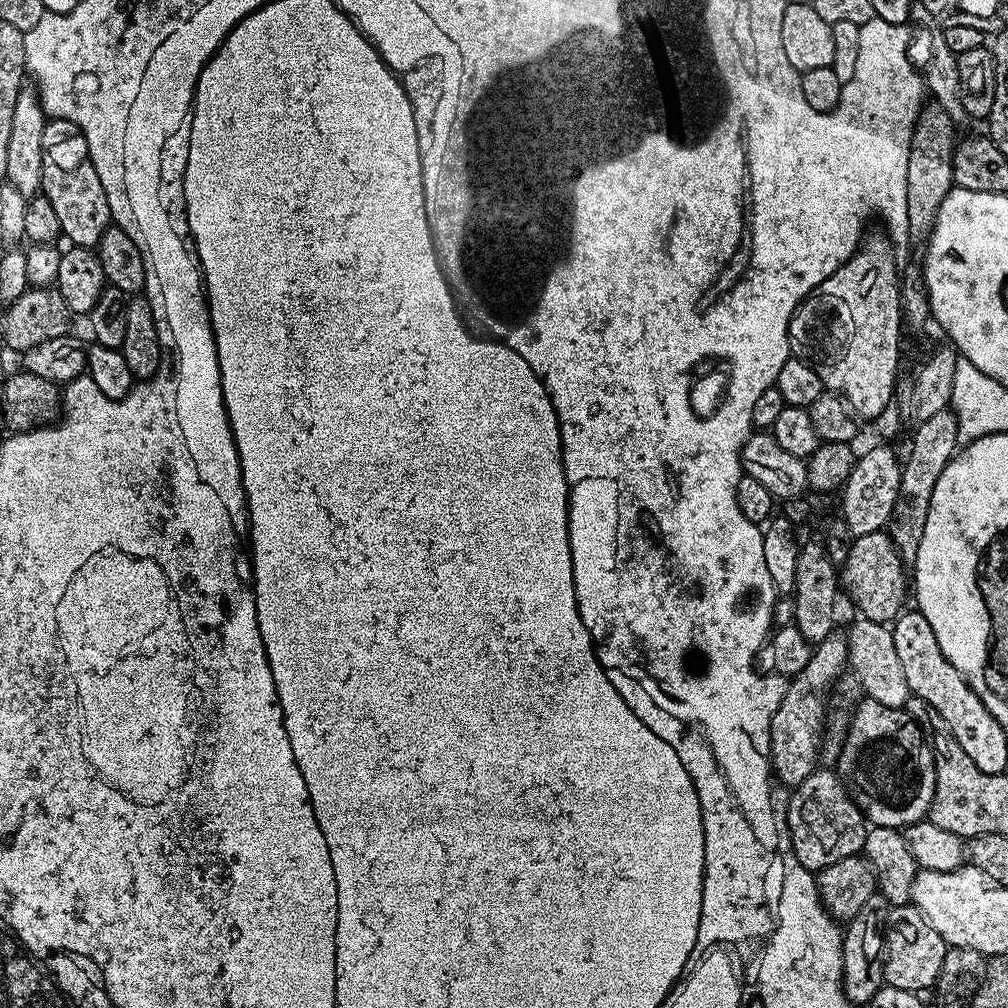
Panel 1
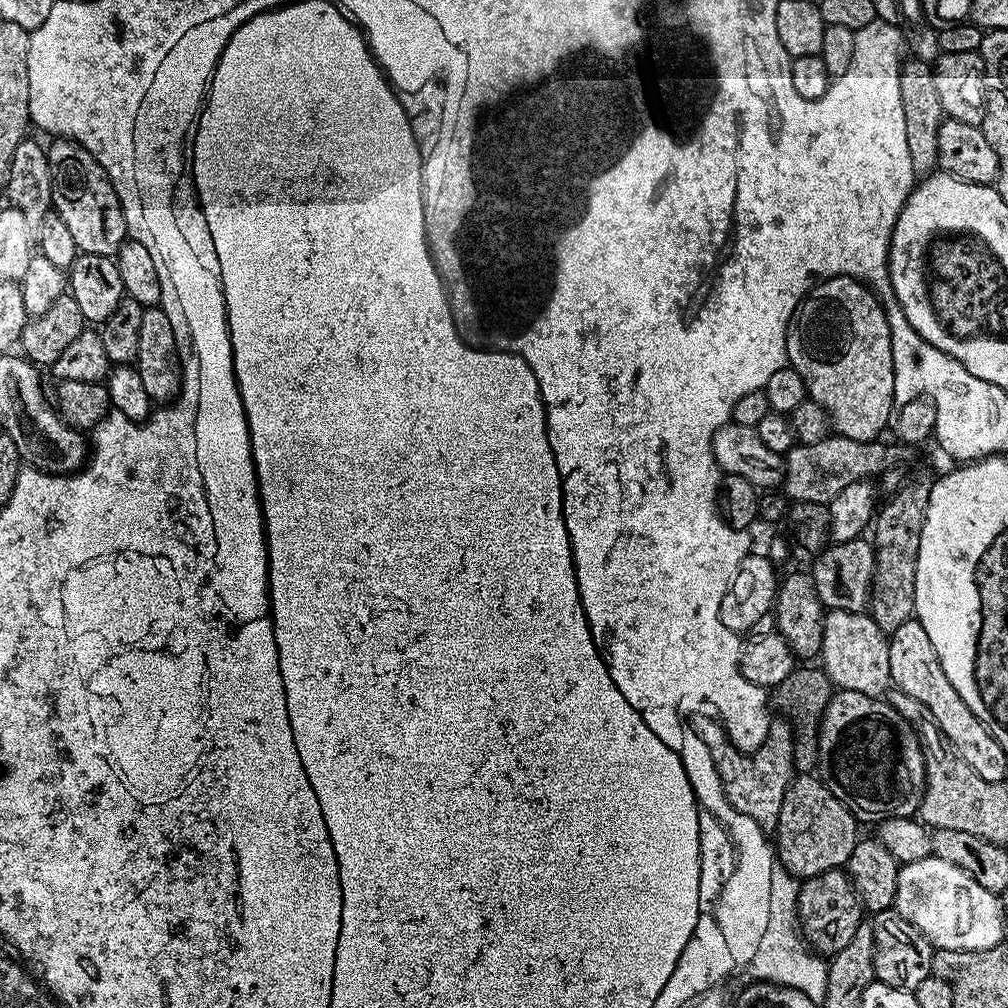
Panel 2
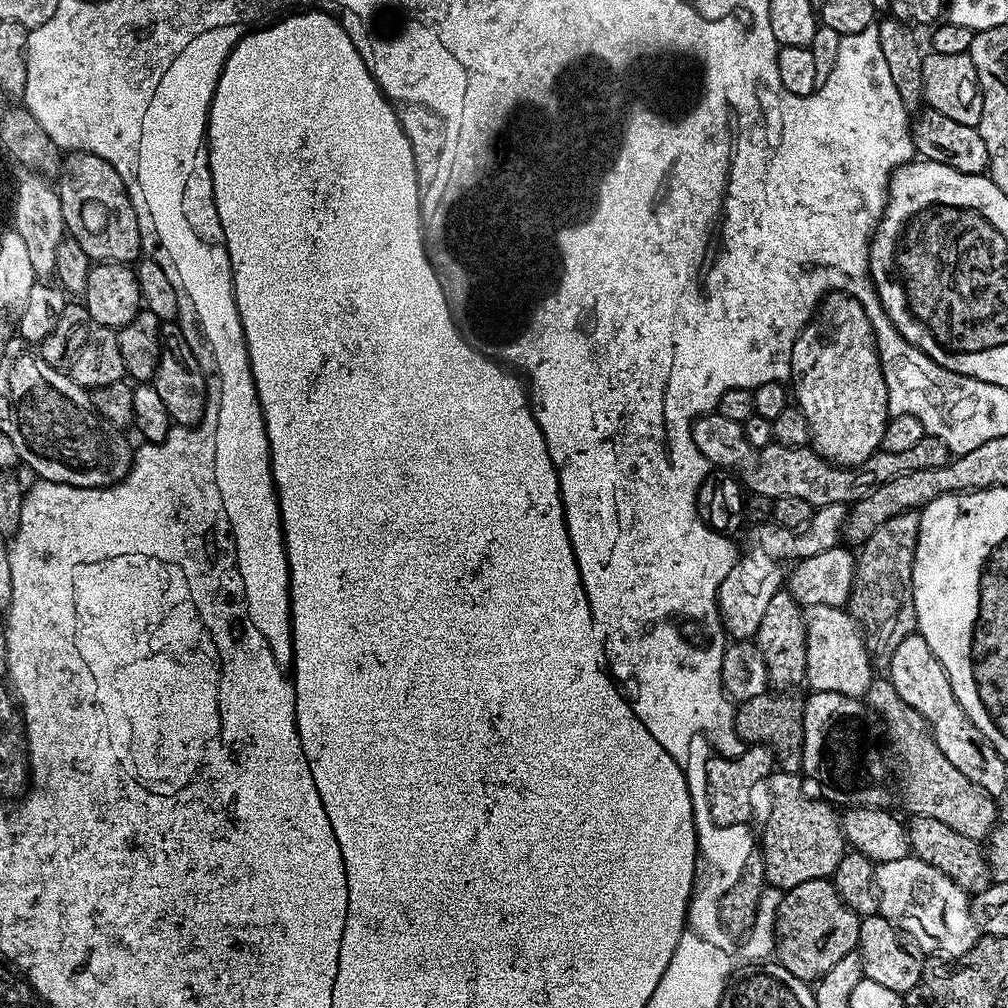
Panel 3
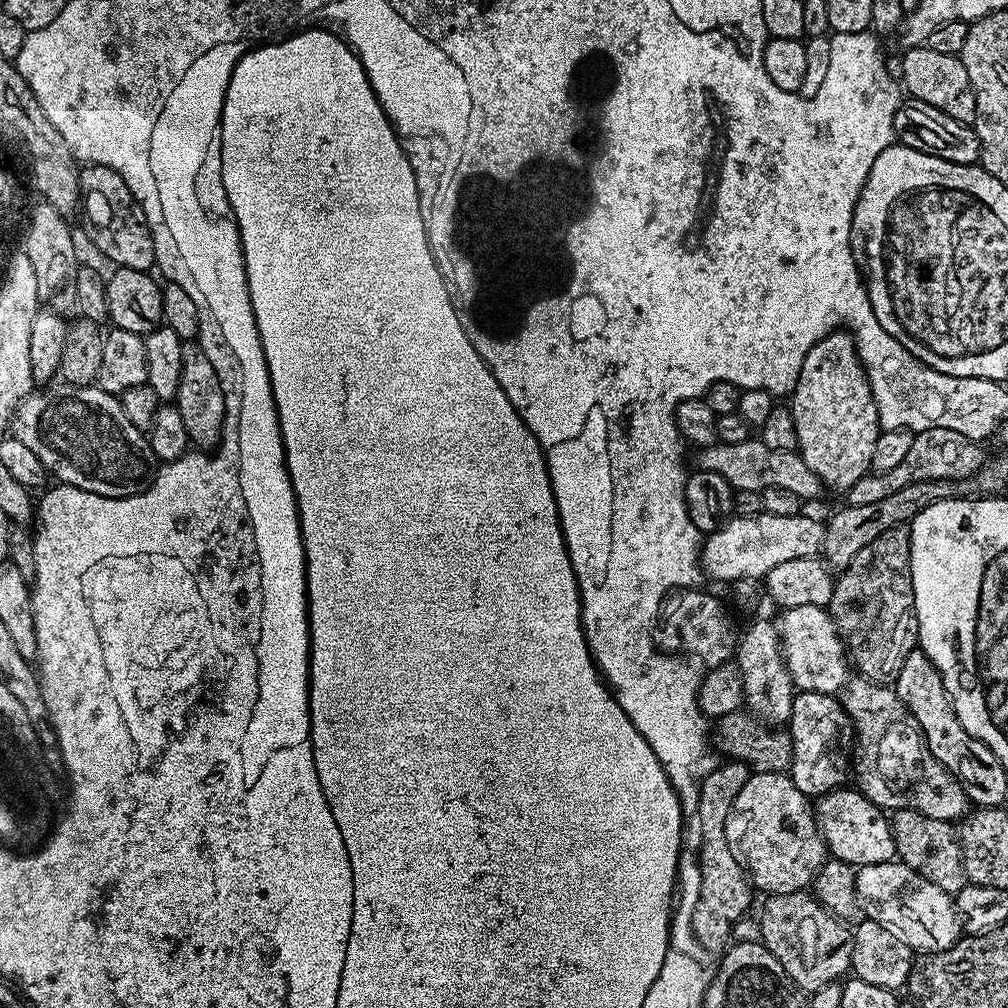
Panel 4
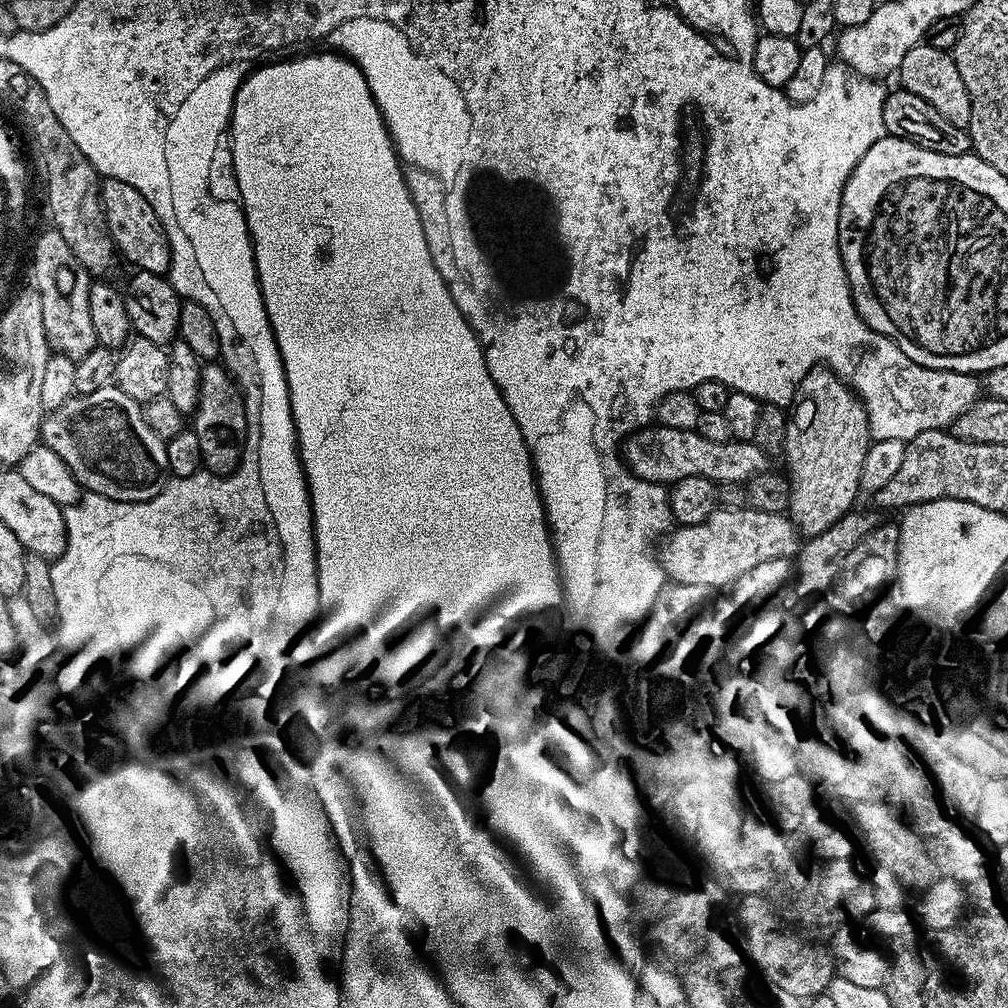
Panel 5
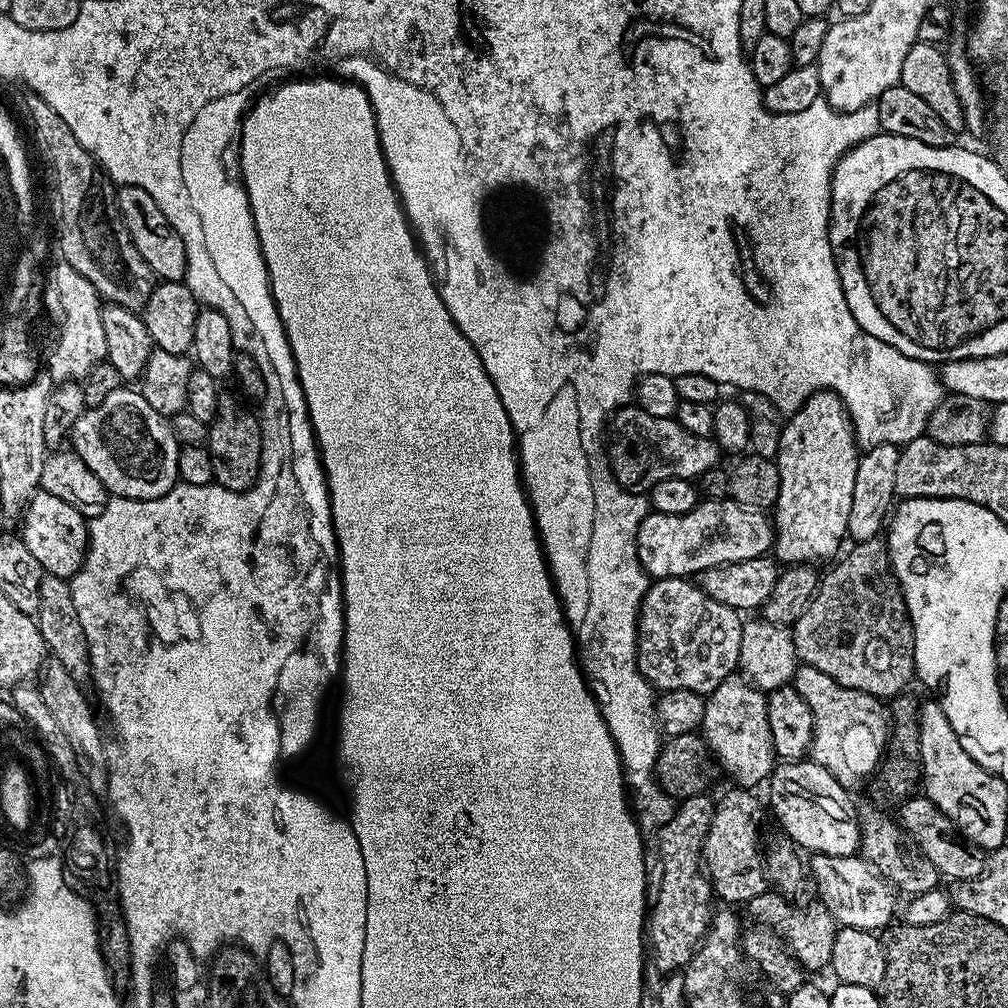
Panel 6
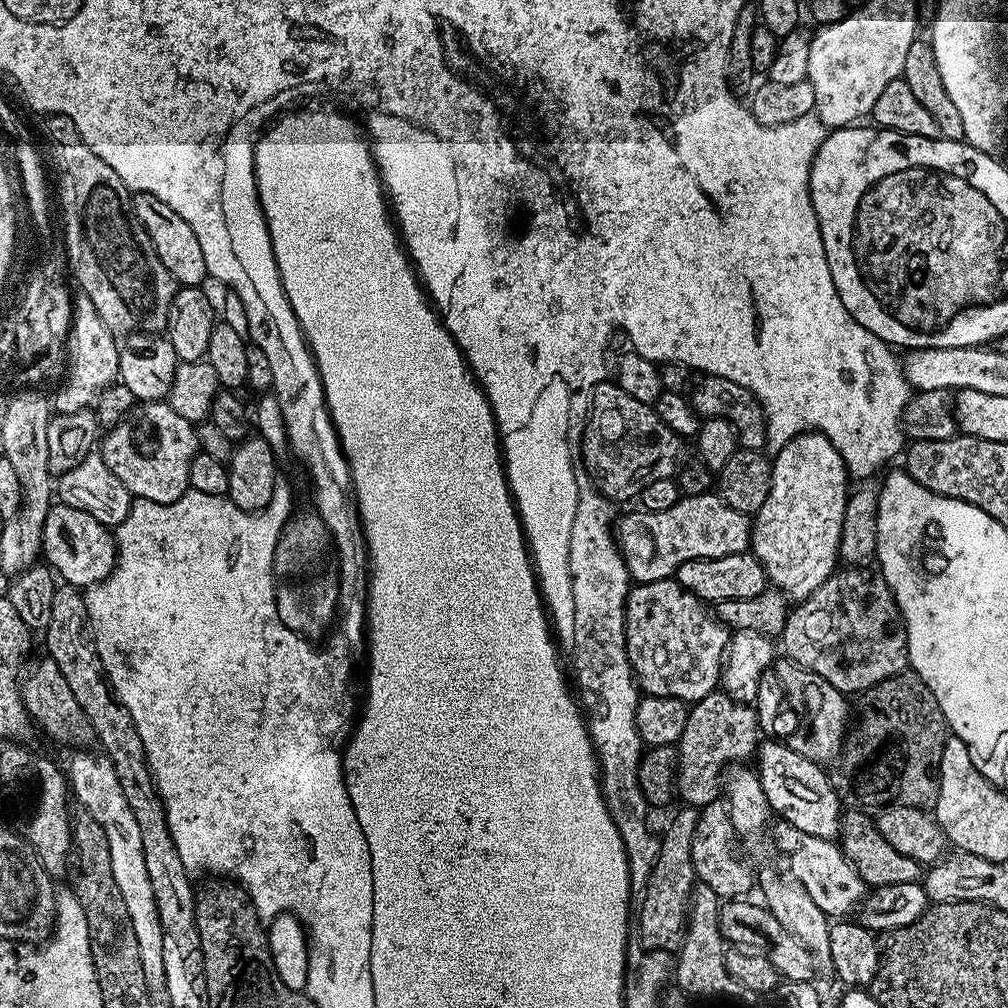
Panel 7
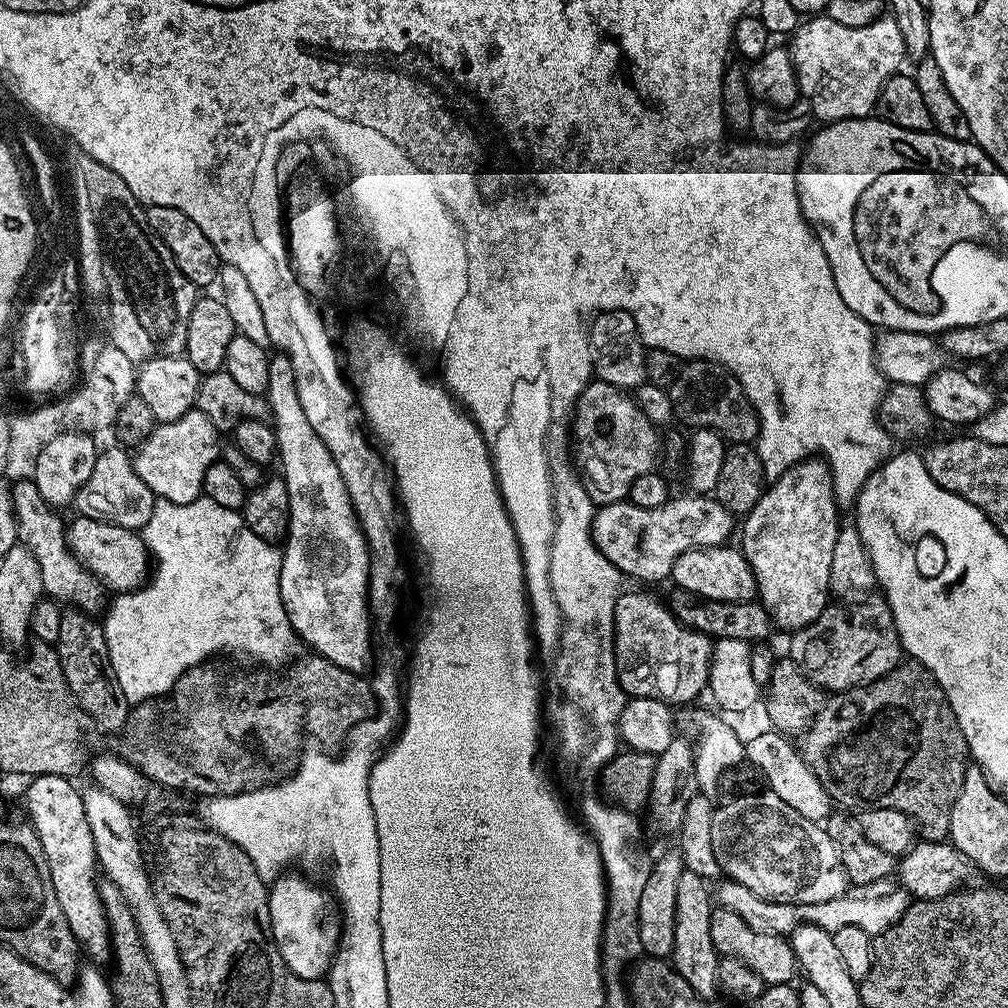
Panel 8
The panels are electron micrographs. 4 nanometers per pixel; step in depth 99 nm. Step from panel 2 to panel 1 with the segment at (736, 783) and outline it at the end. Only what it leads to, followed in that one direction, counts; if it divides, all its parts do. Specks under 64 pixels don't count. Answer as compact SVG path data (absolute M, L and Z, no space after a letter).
M833 630L821 644L813 647L810 662L806 662L803 670L787 681L782 702L770 723L768 748L771 770L780 784L798 785L816 771L820 752L822 756L822 733L826 728L826 693L845 675L848 667L845 633Z

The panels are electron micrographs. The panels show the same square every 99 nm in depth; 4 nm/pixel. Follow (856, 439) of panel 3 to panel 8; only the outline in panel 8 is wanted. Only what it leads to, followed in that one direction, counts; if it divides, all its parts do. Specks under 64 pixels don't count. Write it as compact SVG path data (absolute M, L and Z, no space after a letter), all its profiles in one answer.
M820 458L790 466L765 487L760 501L746 513L744 537L738 541L746 562L756 575L759 603L772 616L777 629L810 626L830 603L830 557L834 538L842 527L832 490L832 471Z

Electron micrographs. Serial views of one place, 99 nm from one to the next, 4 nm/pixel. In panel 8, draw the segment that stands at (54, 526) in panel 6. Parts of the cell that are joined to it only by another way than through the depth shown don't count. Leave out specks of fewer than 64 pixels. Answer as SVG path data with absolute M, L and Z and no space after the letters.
M77 515L75 519L72 521L69 519L66 524L68 548L80 559L82 566L86 566L86 570L90 570L99 578L109 593L131 592L132 589L141 587L149 579L149 550L144 545L144 537L139 531L112 524L109 520L97 520L95 516Z

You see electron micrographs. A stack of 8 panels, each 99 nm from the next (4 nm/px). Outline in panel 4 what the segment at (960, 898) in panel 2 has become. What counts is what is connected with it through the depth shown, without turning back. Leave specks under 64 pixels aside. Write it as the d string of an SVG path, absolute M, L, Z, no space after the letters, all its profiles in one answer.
M902 862L856 868L856 893L867 919L886 926L890 934L898 934L917 953L945 952L961 939L962 921L956 915L953 897Z

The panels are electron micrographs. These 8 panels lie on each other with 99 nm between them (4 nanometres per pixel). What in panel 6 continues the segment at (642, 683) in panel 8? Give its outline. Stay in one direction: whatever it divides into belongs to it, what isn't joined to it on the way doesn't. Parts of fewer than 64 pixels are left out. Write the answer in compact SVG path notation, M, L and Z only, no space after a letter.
M665 576L653 579L649 583L646 594L640 603L640 614L636 617L636 665L638 666L638 670L656 690L663 690L664 692L690 690L701 694L713 692L724 679L737 671L740 663L742 630L745 625L745 621L743 619L740 620L740 616L741 613L737 609L726 606L722 602L714 602L714 598L710 598L710 594L703 592L699 584L693 582L691 579L678 576Z

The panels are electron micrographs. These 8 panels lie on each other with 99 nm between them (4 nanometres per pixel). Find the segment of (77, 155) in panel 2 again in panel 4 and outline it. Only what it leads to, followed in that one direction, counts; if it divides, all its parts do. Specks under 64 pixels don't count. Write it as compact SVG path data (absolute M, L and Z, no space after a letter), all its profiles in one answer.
M94 164L85 167L80 174L80 195L82 197L82 212L84 216L92 223L92 229L89 230L88 236L92 239L92 244L108 260L113 260L113 265L133 268L139 272L148 272L151 264L156 260L156 240L154 229L148 223L144 206L141 201L137 200L127 179L121 176L119 171L114 168L107 168L101 164Z

